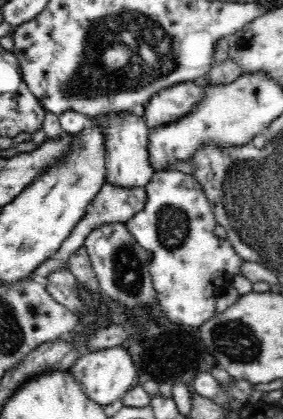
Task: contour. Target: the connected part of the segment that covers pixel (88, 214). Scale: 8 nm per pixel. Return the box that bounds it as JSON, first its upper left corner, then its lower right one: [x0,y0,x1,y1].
[31,181,145,283]

